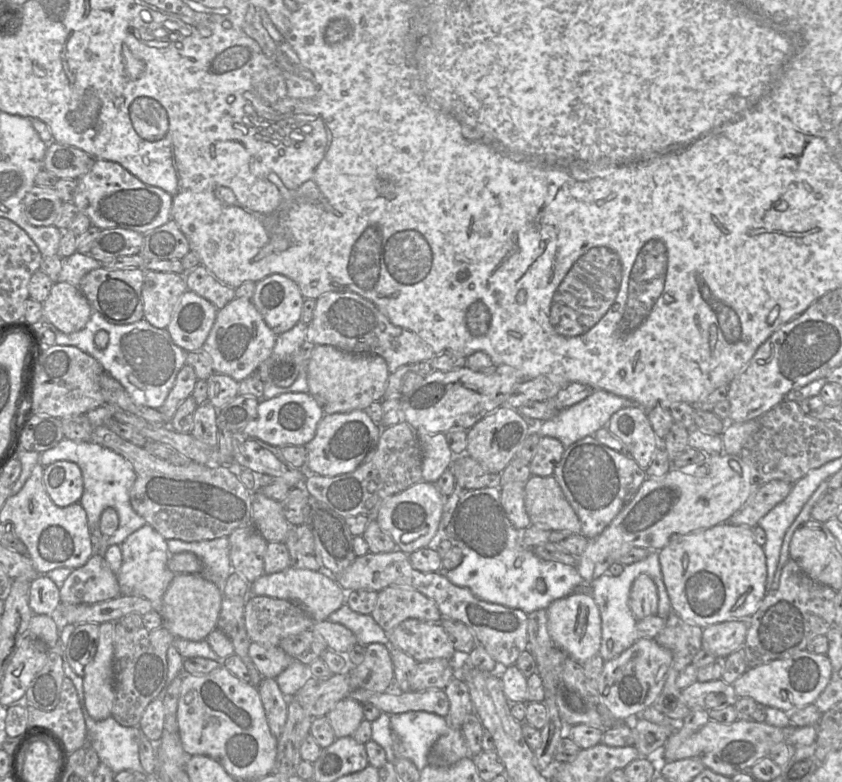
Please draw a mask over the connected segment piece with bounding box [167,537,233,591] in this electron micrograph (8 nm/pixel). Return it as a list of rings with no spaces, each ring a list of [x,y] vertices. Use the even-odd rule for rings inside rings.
[[[228,537],[197,542],[170,539],[167,540],[167,550],[170,555],[181,552],[195,554],[202,563],[202,571],[199,575],[217,585],[221,591],[227,578],[233,572]]]

